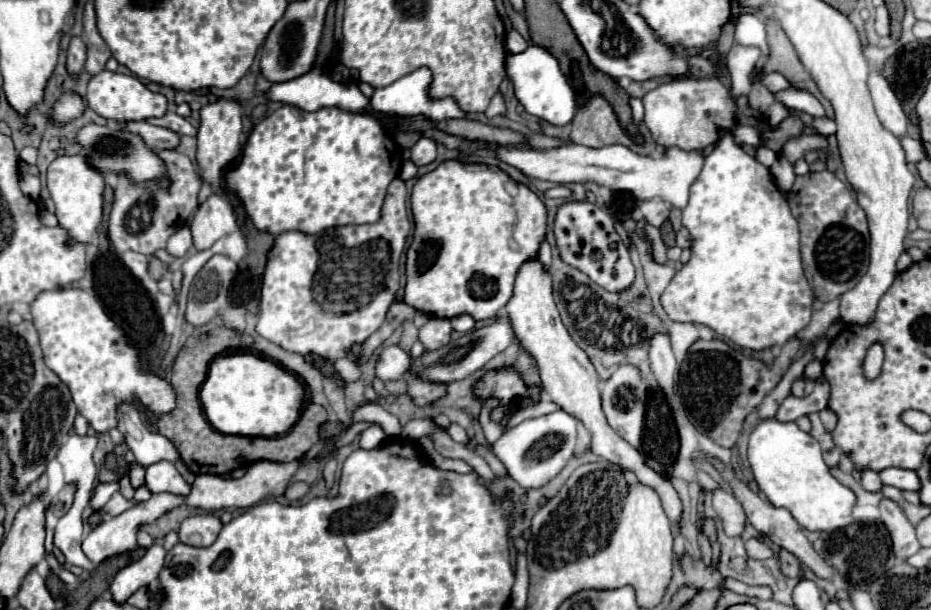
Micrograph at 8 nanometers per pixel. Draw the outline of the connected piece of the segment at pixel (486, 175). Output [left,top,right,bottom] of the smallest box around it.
[404,159,546,321]

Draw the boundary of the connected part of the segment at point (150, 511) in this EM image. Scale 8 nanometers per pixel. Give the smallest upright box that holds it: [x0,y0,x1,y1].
[82,493,186,563]

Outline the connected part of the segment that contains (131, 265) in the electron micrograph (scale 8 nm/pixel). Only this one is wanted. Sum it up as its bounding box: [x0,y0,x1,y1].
[122,251,148,279]

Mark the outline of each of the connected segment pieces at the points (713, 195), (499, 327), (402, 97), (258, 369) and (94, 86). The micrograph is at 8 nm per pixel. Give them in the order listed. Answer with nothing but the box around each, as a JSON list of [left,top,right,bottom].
[[662,133,814,349],[408,317,514,383],[370,67,466,121],[200,353,304,437],[86,69,168,125]]

